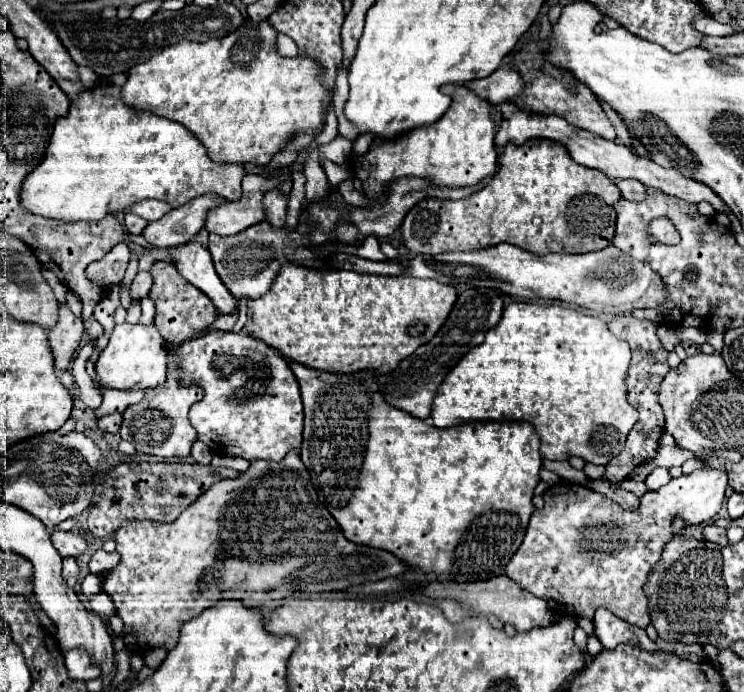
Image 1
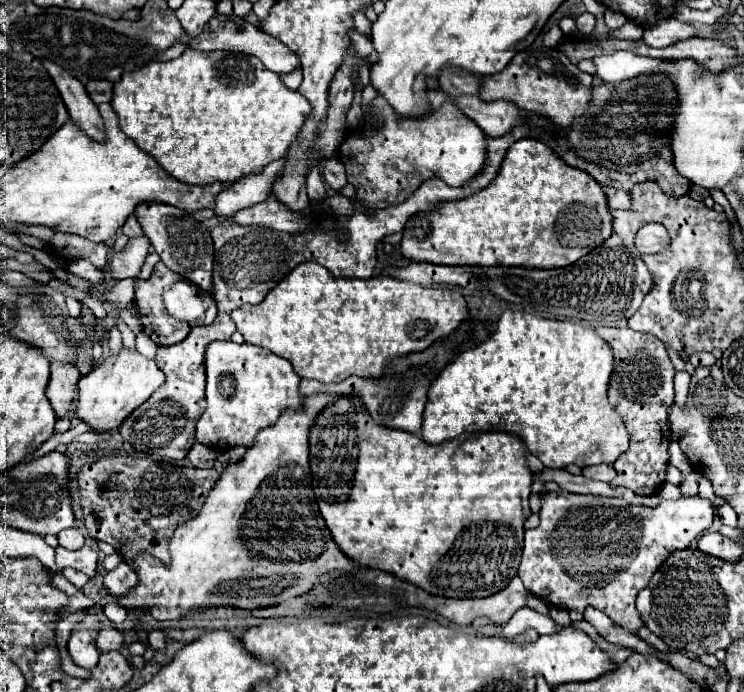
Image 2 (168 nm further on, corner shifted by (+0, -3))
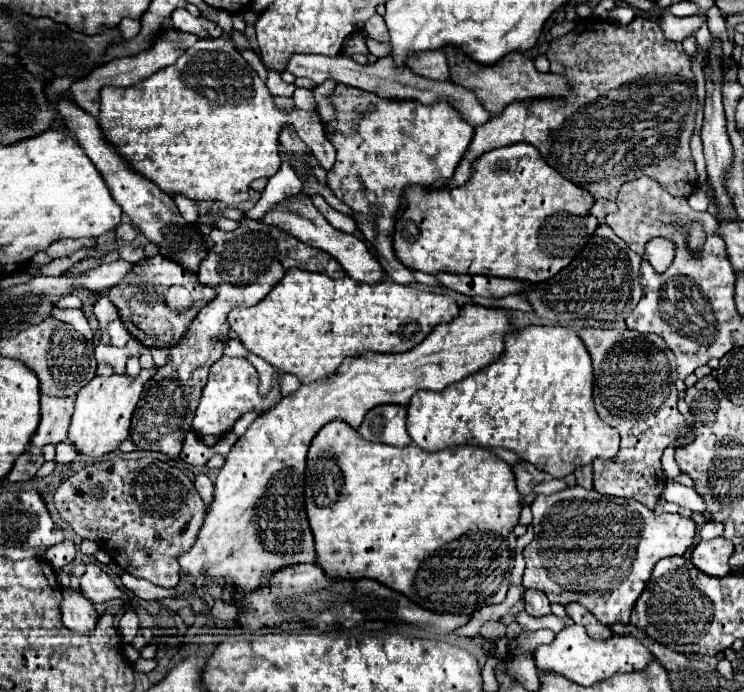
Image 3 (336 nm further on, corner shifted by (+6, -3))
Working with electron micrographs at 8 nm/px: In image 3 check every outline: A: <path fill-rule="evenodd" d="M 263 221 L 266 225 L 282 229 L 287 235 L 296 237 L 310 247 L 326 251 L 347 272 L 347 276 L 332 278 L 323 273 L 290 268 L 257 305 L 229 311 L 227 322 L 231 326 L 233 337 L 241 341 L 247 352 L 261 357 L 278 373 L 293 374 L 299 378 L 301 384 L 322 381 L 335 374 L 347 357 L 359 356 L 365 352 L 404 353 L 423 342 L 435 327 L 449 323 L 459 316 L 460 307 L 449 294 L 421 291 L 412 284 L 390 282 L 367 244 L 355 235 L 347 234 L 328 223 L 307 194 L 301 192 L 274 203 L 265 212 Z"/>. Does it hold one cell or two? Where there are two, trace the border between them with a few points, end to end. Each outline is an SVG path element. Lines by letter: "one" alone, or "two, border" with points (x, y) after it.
A: two, border (347, 276), (369, 283), (385, 278)

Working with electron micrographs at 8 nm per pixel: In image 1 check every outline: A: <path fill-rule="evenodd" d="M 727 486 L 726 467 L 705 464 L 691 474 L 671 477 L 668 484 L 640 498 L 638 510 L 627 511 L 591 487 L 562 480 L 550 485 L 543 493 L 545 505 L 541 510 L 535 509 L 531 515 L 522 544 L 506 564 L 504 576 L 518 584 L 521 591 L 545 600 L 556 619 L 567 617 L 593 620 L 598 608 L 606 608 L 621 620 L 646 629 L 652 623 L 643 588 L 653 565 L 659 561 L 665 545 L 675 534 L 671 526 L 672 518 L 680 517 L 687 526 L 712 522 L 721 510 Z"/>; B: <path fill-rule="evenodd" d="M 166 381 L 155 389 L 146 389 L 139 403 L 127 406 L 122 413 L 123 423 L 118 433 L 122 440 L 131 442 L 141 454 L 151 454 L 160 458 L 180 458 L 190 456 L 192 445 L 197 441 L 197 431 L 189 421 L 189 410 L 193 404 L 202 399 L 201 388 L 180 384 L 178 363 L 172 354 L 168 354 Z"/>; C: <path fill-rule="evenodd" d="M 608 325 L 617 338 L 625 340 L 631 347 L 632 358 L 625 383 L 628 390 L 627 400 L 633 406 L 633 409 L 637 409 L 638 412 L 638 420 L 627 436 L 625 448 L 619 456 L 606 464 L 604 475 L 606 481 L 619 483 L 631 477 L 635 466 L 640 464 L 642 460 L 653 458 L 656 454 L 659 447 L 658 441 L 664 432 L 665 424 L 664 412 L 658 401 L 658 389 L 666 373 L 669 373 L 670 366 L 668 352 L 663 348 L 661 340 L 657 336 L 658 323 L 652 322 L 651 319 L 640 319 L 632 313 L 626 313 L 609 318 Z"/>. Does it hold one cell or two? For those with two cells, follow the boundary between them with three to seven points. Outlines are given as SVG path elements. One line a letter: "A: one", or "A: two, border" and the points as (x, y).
A: one
B: one
C: one

